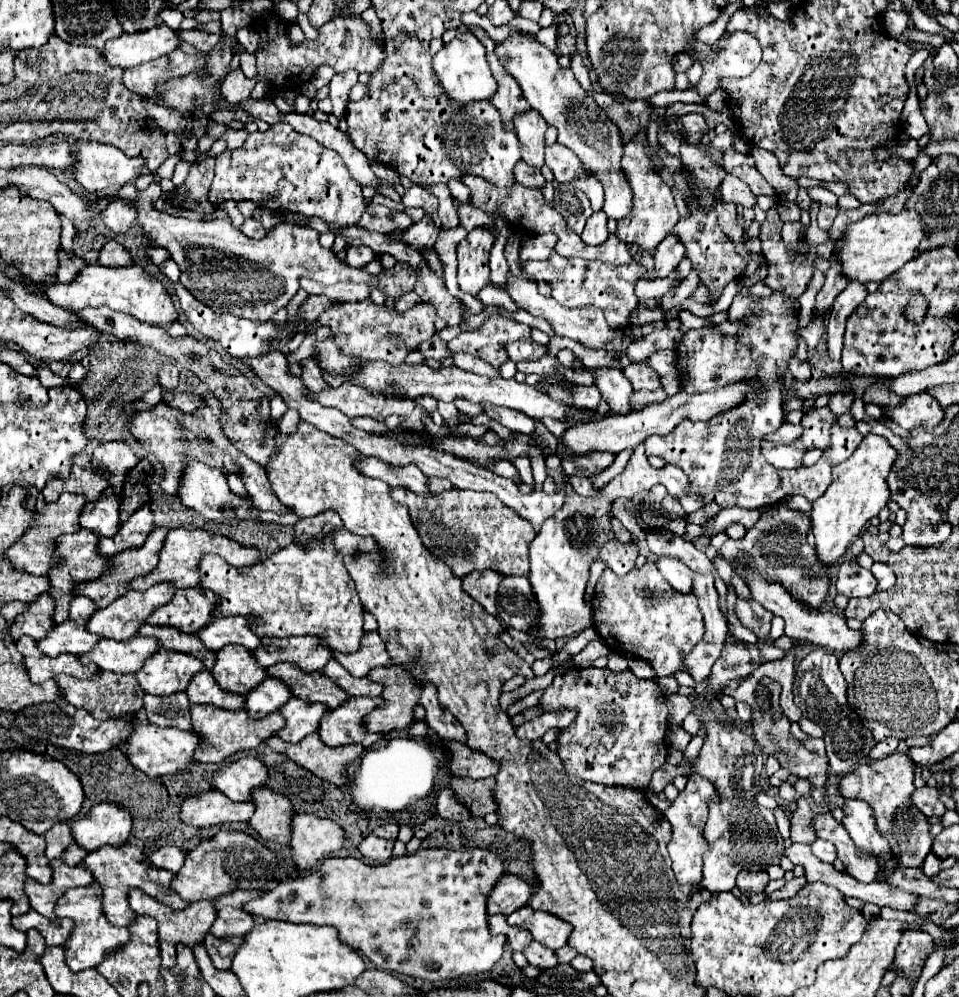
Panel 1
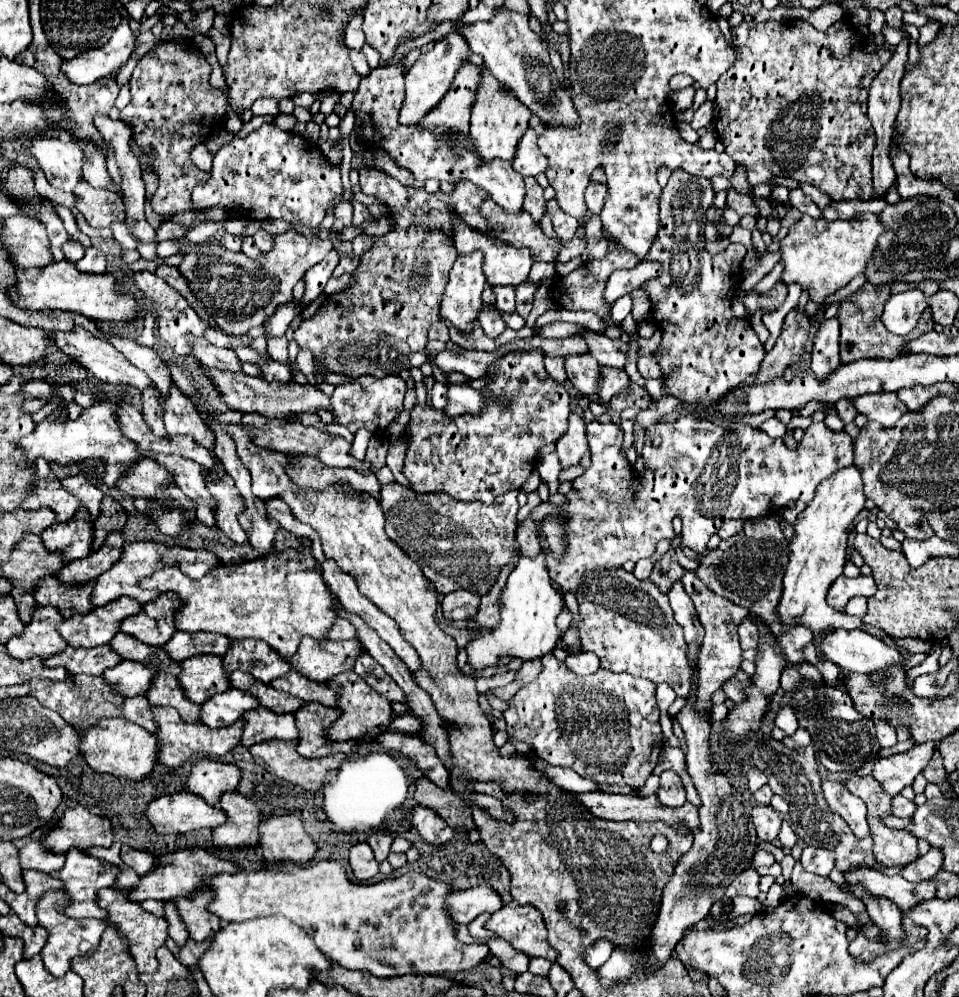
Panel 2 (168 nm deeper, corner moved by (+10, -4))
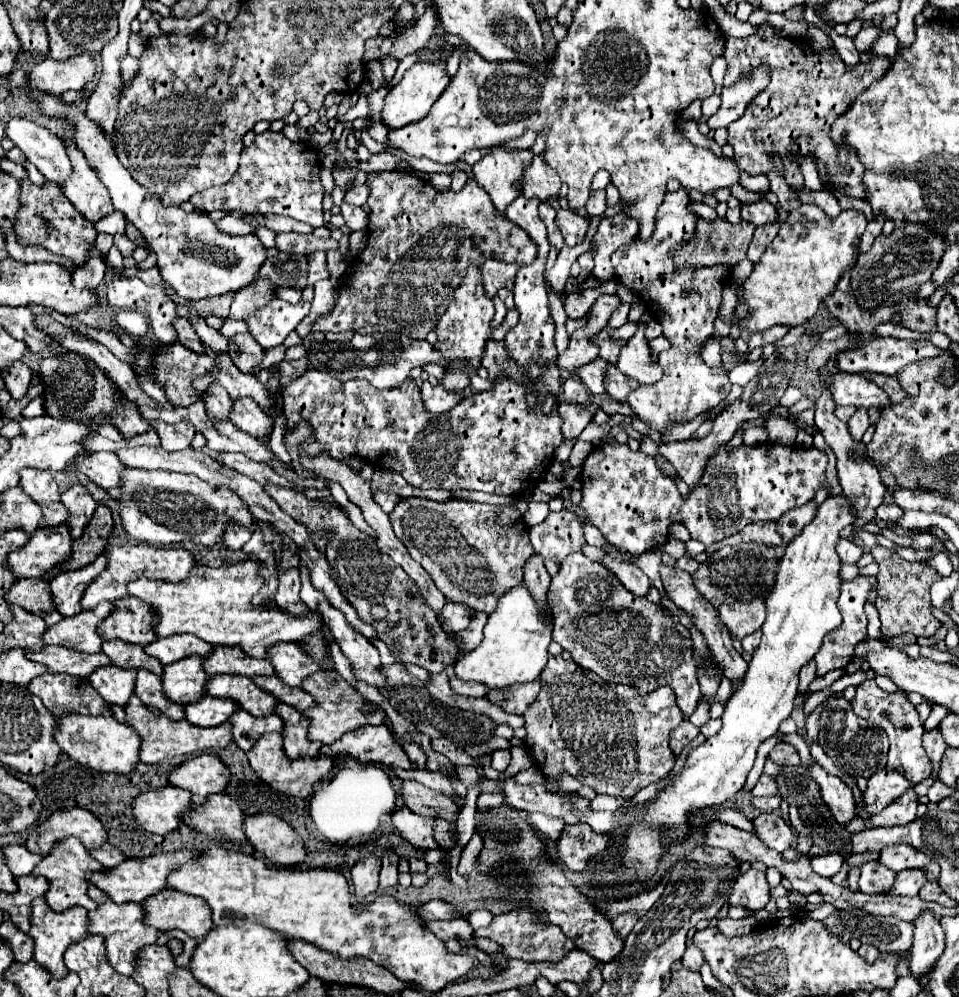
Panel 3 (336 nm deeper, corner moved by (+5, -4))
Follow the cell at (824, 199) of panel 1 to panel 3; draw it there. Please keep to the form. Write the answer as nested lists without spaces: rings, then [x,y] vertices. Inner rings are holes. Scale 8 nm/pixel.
[[[739,172],[739,184],[749,192],[769,192],[769,180],[765,176],[749,176],[747,172]]]

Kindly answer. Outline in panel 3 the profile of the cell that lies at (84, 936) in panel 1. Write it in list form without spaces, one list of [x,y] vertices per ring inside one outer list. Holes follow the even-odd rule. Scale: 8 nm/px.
[[[43,898],[33,900],[33,904],[31,904],[31,930],[29,930],[29,936],[35,942],[33,960],[37,960],[37,964],[47,968],[55,978],[65,978],[69,974],[69,970],[65,968],[65,962],[63,962],[63,952],[73,942],[79,942],[85,934],[87,934],[87,910],[85,908],[75,906],[65,912],[53,912]]]

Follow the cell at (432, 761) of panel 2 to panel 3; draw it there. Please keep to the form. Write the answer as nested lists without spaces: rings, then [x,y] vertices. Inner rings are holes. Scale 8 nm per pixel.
[[[361,726],[341,736],[335,744],[323,746],[319,754],[325,756],[351,756],[361,764],[385,764],[391,768],[415,768],[403,748],[393,740],[387,726]]]

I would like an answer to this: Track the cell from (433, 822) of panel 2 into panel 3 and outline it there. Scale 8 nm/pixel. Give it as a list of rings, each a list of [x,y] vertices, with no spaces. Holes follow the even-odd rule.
[[[409,808],[393,812],[393,826],[415,848],[437,848],[433,840],[433,820],[413,814]]]

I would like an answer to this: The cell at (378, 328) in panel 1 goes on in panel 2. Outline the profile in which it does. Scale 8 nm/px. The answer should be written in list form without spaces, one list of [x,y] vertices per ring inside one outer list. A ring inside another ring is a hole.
[[[360,168],[358,174],[362,192],[378,196],[378,200],[388,206],[390,216],[394,218],[394,230],[378,236],[374,246],[360,258],[352,286],[340,294],[328,296],[316,316],[304,320],[294,334],[296,344],[302,350],[312,352],[314,378],[320,384],[328,370],[324,368],[324,362],[318,360],[318,354],[324,354],[332,344],[338,344],[338,348],[354,344],[364,332],[384,332],[404,340],[412,352],[426,348],[428,328],[438,320],[448,270],[458,256],[452,240],[452,212],[460,214],[470,228],[490,238],[498,238],[516,248],[528,246],[536,262],[556,262],[556,252],[562,248],[562,242],[548,238],[526,210],[516,214],[504,212],[504,208],[500,208],[482,188],[468,180],[456,182],[452,194],[428,194],[424,188],[404,186],[374,168]]]

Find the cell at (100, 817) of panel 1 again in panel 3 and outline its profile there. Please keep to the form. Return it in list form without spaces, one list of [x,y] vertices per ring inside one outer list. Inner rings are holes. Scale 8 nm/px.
[[[71,808],[71,810],[57,810],[41,826],[37,826],[29,834],[27,848],[33,852],[35,844],[35,852],[41,852],[41,856],[45,856],[47,852],[51,852],[57,840],[69,836],[79,838],[87,850],[99,848],[103,842],[107,842],[107,834],[101,822],[91,812],[83,808]]]

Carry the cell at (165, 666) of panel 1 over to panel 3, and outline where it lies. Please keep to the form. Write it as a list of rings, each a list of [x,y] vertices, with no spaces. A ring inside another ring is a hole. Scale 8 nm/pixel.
[[[103,666],[103,668],[97,668],[89,676],[89,682],[93,684],[93,688],[99,692],[99,696],[105,702],[125,706],[125,702],[133,696],[135,676],[137,676],[137,670],[123,670],[123,668],[117,668],[117,666]]]

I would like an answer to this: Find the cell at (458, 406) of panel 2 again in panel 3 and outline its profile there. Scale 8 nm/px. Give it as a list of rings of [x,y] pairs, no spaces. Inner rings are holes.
[[[423,382],[421,400],[429,412],[443,414],[443,412],[449,412],[453,406],[457,406],[461,402],[461,396],[447,392],[443,386],[433,388],[429,382]]]

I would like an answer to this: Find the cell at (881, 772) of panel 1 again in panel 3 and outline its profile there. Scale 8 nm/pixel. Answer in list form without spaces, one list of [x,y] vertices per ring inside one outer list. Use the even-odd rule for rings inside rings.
[[[897,844],[881,850],[879,862],[895,872],[901,872],[901,870],[917,870],[917,868],[923,870],[931,862],[931,858],[925,852],[919,852],[907,844]]]

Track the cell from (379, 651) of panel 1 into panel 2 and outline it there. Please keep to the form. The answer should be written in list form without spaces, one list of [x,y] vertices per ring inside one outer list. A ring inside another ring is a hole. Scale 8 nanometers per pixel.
[[[304,638],[290,662],[310,680],[330,680],[340,672],[352,670],[352,664],[360,652],[364,652],[364,648],[360,648],[360,642],[356,638],[346,642],[316,642],[312,638]]]

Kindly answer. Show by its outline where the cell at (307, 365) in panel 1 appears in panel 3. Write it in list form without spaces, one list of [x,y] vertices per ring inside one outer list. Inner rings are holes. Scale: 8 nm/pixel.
[[[249,332],[235,334],[233,338],[229,338],[229,348],[231,348],[229,356],[241,372],[249,372],[255,364],[263,360],[263,350]]]

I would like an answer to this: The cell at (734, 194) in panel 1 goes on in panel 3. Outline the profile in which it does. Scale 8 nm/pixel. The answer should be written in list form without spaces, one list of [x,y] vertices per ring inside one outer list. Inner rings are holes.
[[[761,198],[759,202],[753,202],[753,204],[745,204],[741,206],[741,218],[745,222],[751,222],[753,226],[763,226],[763,224],[773,224],[777,222],[777,210],[771,202],[767,202],[765,198]]]

